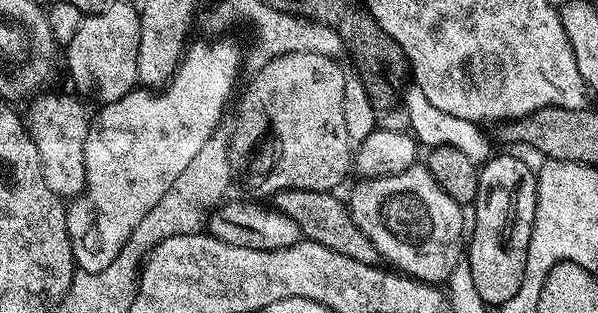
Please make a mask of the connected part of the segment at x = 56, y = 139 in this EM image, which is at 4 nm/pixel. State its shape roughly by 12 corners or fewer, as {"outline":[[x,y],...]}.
{"outline":[[78,95],[41,97],[29,131],[49,190],[87,186],[92,117]]}

